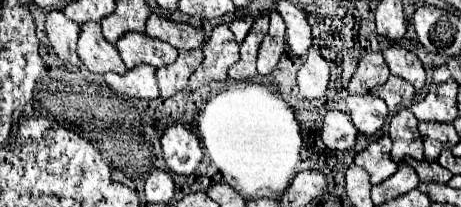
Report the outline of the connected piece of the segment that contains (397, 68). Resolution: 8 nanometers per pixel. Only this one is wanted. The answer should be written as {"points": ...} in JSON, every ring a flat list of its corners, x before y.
{"points":[[392,45,392,47,386,47,382,51,382,55,384,55,384,61,392,75,398,75,398,77,406,79,408,83,412,83,416,87,416,91,420,91,424,87,424,79,426,79,424,67,412,51,408,51,402,45]]}

